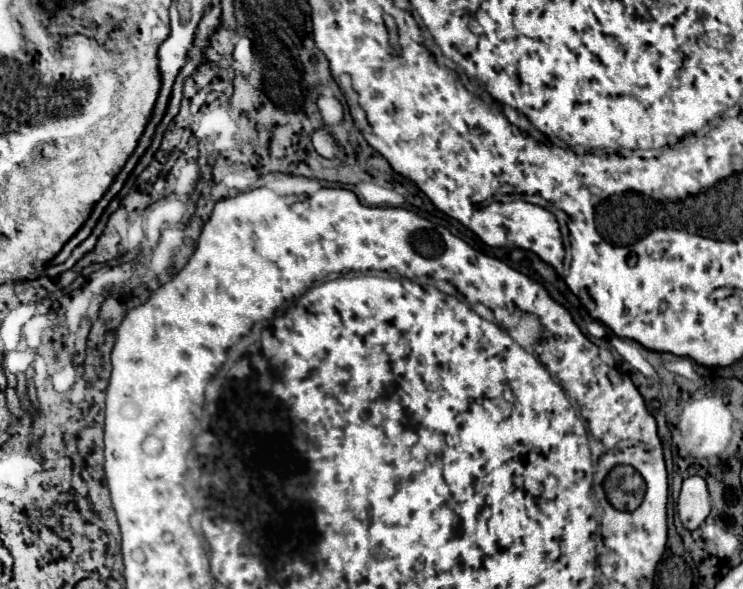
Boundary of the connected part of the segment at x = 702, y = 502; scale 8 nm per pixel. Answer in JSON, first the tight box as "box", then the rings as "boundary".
{"box":[678,476,710,530],"boundary":[[[690,476],[684,480],[678,496],[678,516],[688,530],[696,530],[710,514],[710,496],[706,480],[702,476]]]}

